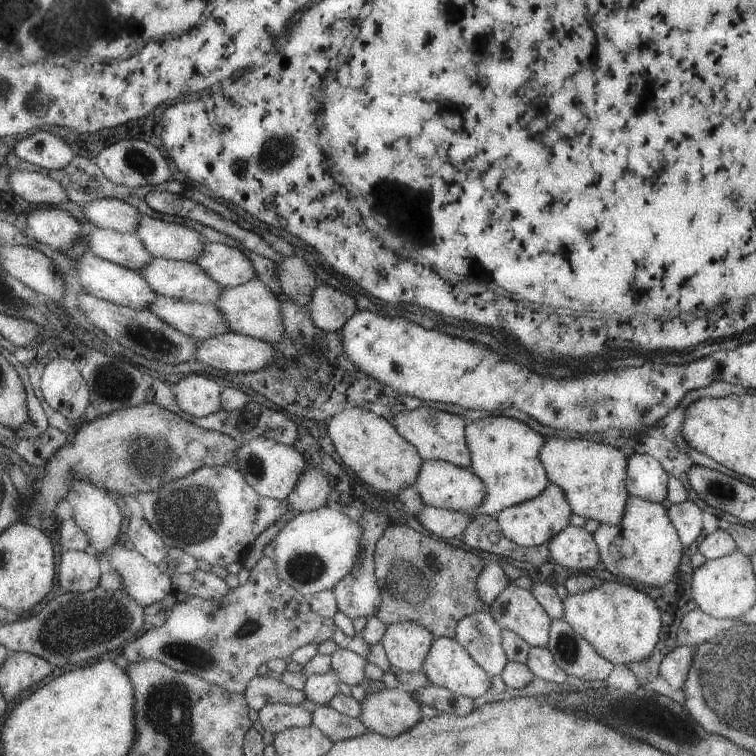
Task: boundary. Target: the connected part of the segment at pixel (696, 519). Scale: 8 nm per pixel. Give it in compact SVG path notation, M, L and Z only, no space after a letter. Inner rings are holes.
M692 498L669 506L667 514L684 547L689 546L701 534L701 510L695 506Z

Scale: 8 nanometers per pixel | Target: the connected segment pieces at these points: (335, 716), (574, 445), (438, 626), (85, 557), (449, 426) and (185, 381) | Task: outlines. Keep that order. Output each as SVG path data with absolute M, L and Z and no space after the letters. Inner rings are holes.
M319 705L313 714L313 725L325 732L334 743L346 741L369 732L360 719L341 714L329 705Z
M563 436L544 439L543 446L539 446L539 462L545 469L547 480L563 492L571 512L584 519L597 520L600 524L619 524L630 495L625 490L627 457L614 446L592 440L565 439Z
M391 522L375 541L372 557L380 598L374 615L383 624L415 622L434 639L453 638L460 618L486 609L475 590L475 580L484 564L473 552Z
M64 551L58 565L58 588L65 593L93 590L101 582L106 566L103 559L87 551Z
M421 406L413 410L403 409L389 421L398 429L398 433L418 450L423 460L441 460L461 468L470 468L469 451L465 446L466 422L460 416Z
M204 372L191 373L172 384L181 410L191 416L215 414L222 409L223 382Z

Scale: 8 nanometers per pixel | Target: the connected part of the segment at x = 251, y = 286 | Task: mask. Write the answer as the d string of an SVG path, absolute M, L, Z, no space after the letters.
M257 278L241 286L223 287L223 296L216 304L227 316L227 324L231 326L231 331L253 336L274 345L287 338L286 323L283 322L283 301L279 300L280 296L282 293L275 293L265 282Z

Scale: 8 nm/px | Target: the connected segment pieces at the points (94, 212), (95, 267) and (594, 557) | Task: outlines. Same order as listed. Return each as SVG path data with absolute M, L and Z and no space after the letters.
M112 198L89 202L82 212L95 226L131 234L139 230L144 215L128 202Z
M92 250L83 254L77 261L77 274L81 276L83 286L87 288L88 293L118 305L135 307L135 310L147 310L157 300L157 293L154 287L147 282L147 278L143 278L143 274L140 274L140 271L105 260L97 256Z
M567 525L547 542L549 556L555 563L579 573L591 573L600 566L593 536L583 527Z

